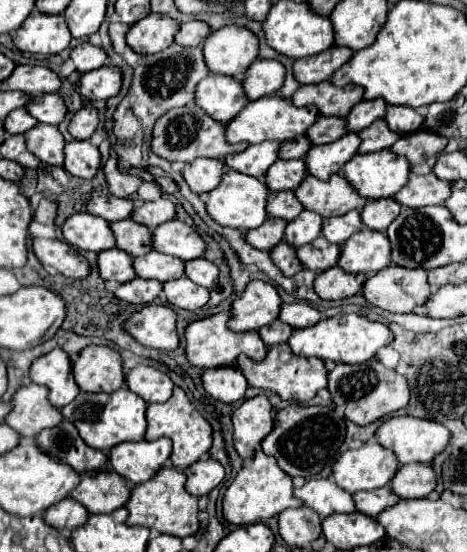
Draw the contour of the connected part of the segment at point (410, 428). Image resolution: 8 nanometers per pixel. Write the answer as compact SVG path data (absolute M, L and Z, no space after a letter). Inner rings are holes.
M395 416L395 418L385 420L377 428L379 444L387 450L393 450L399 464L411 464L411 462L431 464L433 458L445 450L445 446L449 444L449 438L451 438L449 430L445 426L441 426L439 422L423 420L423 418L415 418L415 416Z

